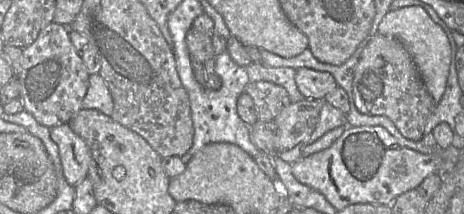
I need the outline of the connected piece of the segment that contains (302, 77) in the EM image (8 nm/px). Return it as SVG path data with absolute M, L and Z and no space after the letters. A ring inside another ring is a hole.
M309 68L297 69L295 82L305 99L315 100L323 100L328 93L338 86L330 73Z

